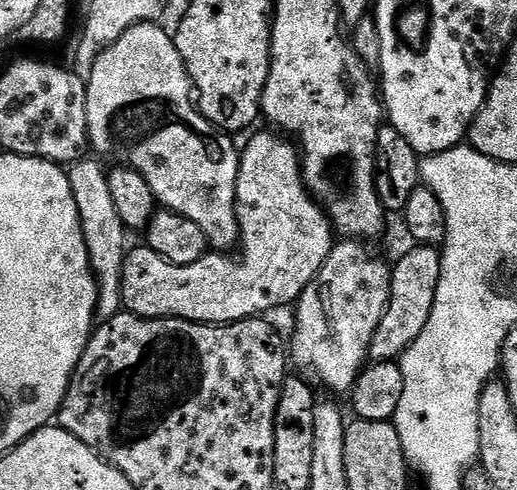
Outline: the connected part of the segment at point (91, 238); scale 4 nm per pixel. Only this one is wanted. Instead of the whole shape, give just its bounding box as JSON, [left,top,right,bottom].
[67,157,125,320]

